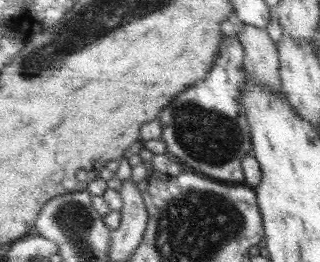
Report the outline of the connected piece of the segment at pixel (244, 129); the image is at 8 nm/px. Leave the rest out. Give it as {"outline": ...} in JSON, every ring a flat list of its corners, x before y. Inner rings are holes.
{"outline":[[222,35,220,47,216,51,214,65,210,67,208,75,204,79,188,86,186,91,176,95,158,115,160,126,162,126,161,139,166,144,168,154,174,155,181,162,194,168,196,172,208,177,245,184,244,172,242,172,242,160,252,155,252,134,250,134,248,120,242,112,242,87,248,81,243,66,244,48,234,35]]}

